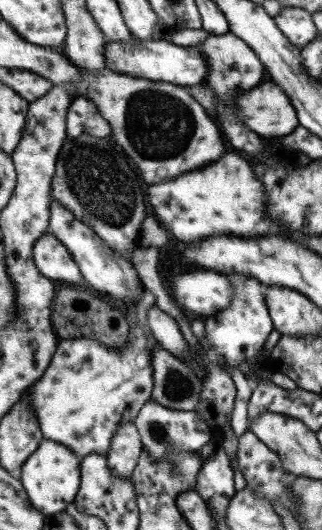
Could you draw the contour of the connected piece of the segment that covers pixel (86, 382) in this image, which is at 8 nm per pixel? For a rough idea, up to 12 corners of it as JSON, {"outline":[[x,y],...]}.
{"outline":[[147,327],[58,339],[29,388],[40,434],[106,456],[150,400]]}

